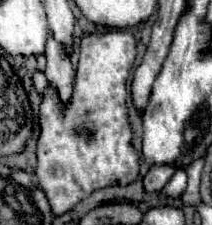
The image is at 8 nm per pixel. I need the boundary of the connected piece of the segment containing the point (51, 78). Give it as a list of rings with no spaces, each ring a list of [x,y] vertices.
[[[50,31],[46,41],[46,59],[48,59],[48,65],[44,73],[48,77],[48,83],[58,89],[58,95],[62,101],[68,101],[74,85],[74,67],[66,51],[62,51],[62,43],[58,43],[54,35],[50,35]]]

